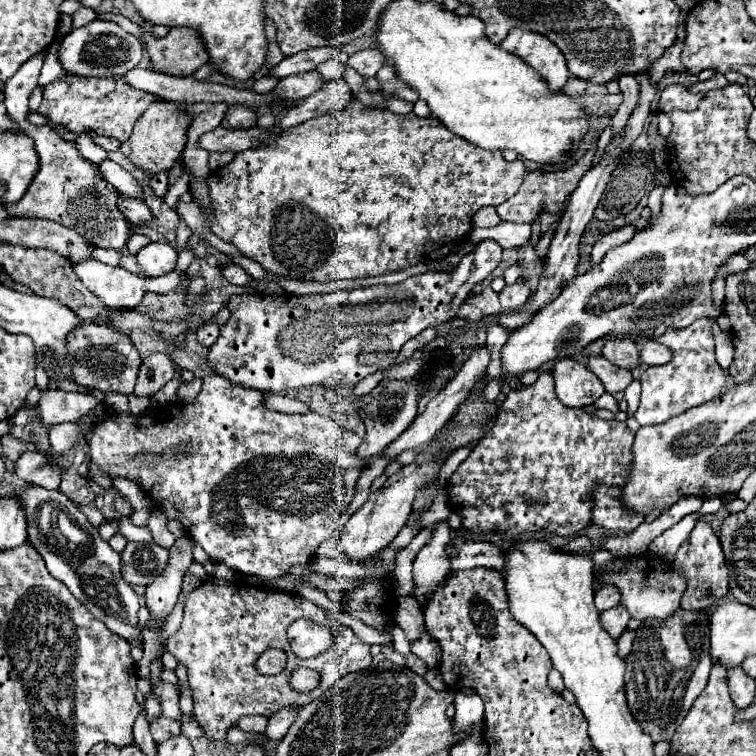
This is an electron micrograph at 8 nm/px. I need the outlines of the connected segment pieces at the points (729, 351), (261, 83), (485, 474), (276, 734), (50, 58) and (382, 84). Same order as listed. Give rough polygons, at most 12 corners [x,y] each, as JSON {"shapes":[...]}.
{"shapes":[[[713,323],[715,357],[719,367],[727,369],[733,359],[733,341]],[[263,76],[252,85],[252,90],[267,93],[275,88],[278,79]],[[512,389],[451,475],[471,533],[573,535],[623,487],[623,421]],[[299,707],[269,717],[265,735],[279,741],[297,717]],[[59,43],[49,47],[43,69],[38,78],[41,88],[55,79],[67,77],[63,71],[57,49]],[[393,65],[377,73],[379,91],[385,97],[399,97],[411,103],[419,99],[407,83],[397,77]]]}

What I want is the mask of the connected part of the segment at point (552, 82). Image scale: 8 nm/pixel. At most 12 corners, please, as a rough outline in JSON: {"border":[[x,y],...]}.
{"border":[[513,29],[499,47],[539,71],[549,89],[569,79],[565,57],[543,35]]}

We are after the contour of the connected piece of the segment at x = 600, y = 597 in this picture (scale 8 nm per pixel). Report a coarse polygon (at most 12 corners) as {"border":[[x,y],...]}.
{"border":[[607,585],[595,593],[595,607],[603,613],[621,601],[617,587]]}

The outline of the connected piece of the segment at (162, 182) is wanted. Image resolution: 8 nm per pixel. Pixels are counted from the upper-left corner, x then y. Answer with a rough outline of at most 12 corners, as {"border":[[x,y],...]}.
{"border":[[167,171],[149,181],[153,193],[163,197],[167,191]]}

